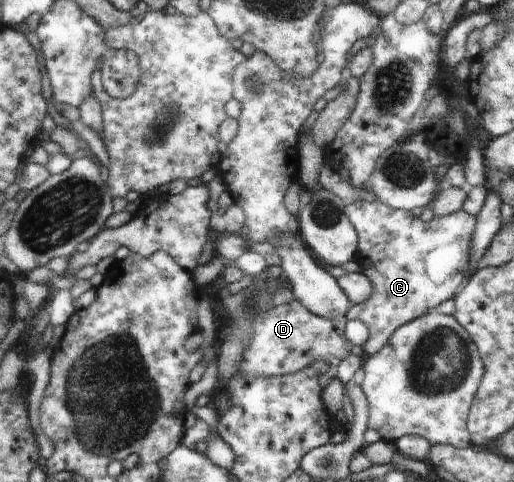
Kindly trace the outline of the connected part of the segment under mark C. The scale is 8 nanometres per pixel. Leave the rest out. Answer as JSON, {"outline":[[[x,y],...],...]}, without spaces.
{"outline":[[[365,200],[347,203],[344,212],[358,237],[353,261],[358,265],[357,271],[363,273],[373,285],[373,293],[369,295],[369,299],[365,299],[363,303],[352,304],[346,316],[349,320],[359,319],[361,323],[365,323],[369,337],[362,345],[364,357],[374,356],[381,351],[399,326],[425,315],[429,309],[444,301],[454,299],[471,279],[476,270],[471,267],[471,239],[475,233],[476,217],[462,209],[446,216],[435,215],[431,221],[424,222],[413,216],[410,211],[393,209],[379,201]]]}

